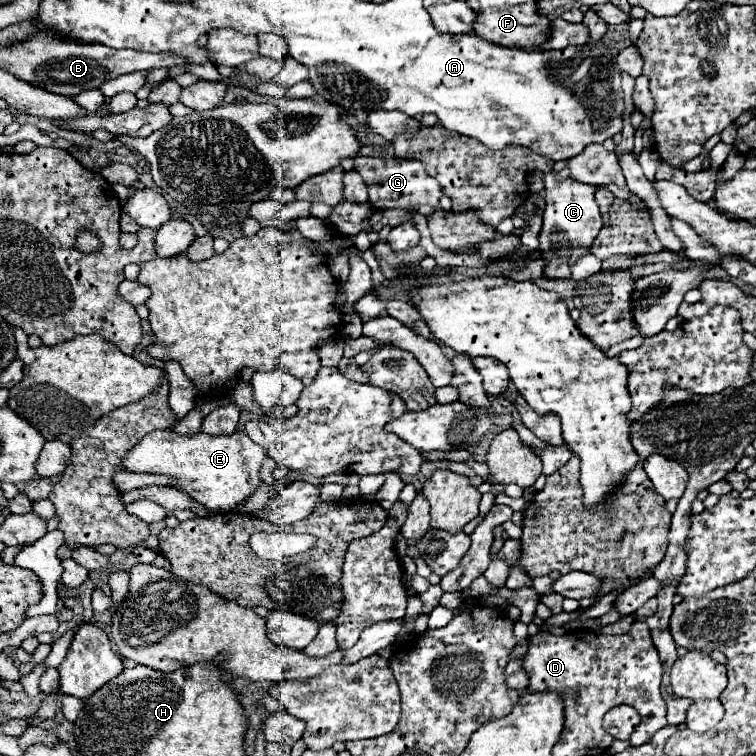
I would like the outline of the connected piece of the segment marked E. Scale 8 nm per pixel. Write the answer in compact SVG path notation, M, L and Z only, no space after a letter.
M156 430L144 436L122 460L126 472L162 474L174 480L174 488L188 494L212 512L228 512L232 506L244 502L262 482L260 466L266 450L254 444L246 432L232 436L208 436L204 432L180 436L172 430Z

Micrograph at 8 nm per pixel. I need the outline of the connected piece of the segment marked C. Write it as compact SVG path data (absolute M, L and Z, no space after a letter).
M556 172L544 174L546 186L546 210L544 210L544 224L540 230L540 258L546 260L544 278L548 280L570 280L570 266L576 264L582 256L588 254L594 238L602 228L602 218L598 204L594 200L596 188L590 184L576 182L572 178L558 182Z

